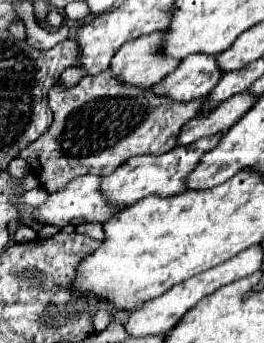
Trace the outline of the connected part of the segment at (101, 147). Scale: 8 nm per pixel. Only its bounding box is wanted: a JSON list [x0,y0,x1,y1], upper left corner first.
[19,68,207,194]

